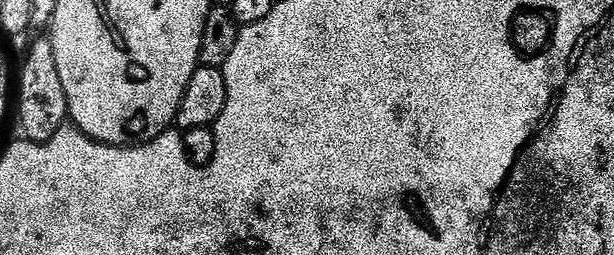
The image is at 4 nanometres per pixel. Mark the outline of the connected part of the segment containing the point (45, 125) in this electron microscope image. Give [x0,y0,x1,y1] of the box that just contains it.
[16,34,69,144]

